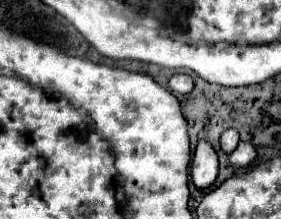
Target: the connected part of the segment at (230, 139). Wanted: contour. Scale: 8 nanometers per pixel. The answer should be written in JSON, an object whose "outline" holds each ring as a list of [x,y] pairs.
{"outline":[[[230,128],[230,130],[226,130],[226,132],[222,132],[222,138],[220,138],[220,146],[222,146],[222,150],[226,152],[226,154],[230,154],[236,146],[238,146],[238,132],[234,130],[234,128]]]}

